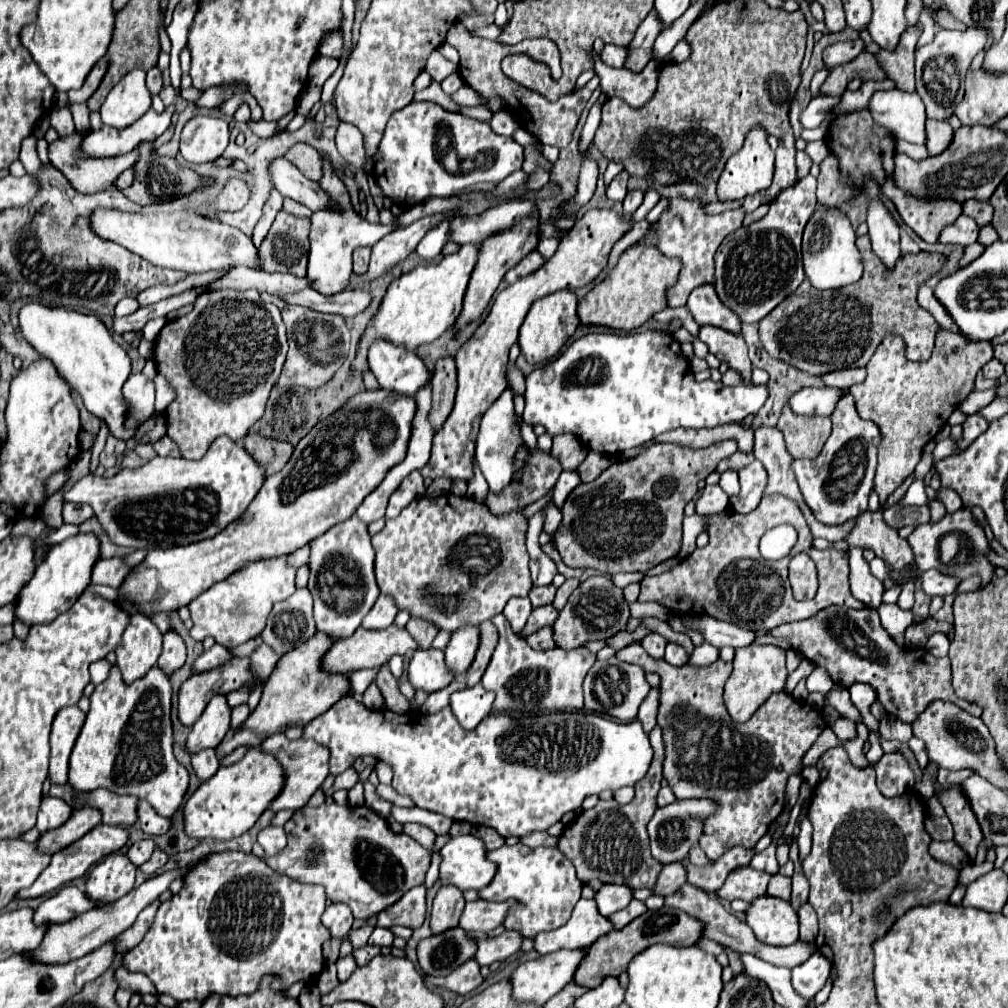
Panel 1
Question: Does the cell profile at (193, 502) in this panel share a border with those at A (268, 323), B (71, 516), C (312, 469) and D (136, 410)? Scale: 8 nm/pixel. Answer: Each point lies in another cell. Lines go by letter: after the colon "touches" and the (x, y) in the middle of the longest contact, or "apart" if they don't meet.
A: touches (210, 445)
B: touches (81, 505)
C: touches (215, 534)
D: apart

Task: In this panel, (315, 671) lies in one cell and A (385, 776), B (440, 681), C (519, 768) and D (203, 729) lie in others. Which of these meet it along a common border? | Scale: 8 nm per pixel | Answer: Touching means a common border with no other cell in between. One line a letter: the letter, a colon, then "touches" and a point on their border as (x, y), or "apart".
A: apart
B: apart
C: touches (327, 710)
D: touches (223, 738)

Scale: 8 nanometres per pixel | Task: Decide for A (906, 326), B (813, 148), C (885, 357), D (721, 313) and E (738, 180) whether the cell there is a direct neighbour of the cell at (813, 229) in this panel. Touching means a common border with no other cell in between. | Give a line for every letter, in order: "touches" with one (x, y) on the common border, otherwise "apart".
A: touches (843, 286)
B: apart
C: apart
D: apart
E: apart

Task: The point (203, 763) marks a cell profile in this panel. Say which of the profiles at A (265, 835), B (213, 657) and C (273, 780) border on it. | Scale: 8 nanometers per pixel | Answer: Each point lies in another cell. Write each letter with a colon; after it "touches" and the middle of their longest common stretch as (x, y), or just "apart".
A: apart
B: apart
C: touches (212, 775)

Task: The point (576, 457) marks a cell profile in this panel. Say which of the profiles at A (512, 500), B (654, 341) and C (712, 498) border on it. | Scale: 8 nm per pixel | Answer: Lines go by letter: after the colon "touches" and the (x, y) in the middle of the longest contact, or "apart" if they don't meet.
A: touches (558, 460)
B: touches (575, 435)
C: apart

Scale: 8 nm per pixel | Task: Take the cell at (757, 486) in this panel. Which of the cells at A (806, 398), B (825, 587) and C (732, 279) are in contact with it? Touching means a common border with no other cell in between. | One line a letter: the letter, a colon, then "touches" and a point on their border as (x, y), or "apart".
A: apart
B: touches (749, 512)
C: apart

